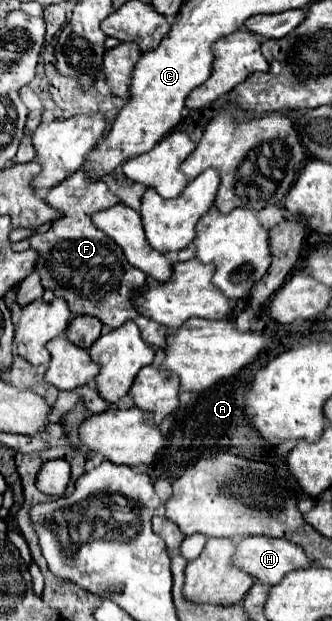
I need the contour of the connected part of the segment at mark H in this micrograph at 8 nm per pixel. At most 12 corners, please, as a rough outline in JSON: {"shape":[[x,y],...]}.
{"shape":[[240,538],[234,566],[274,586],[314,566],[290,540]]}

